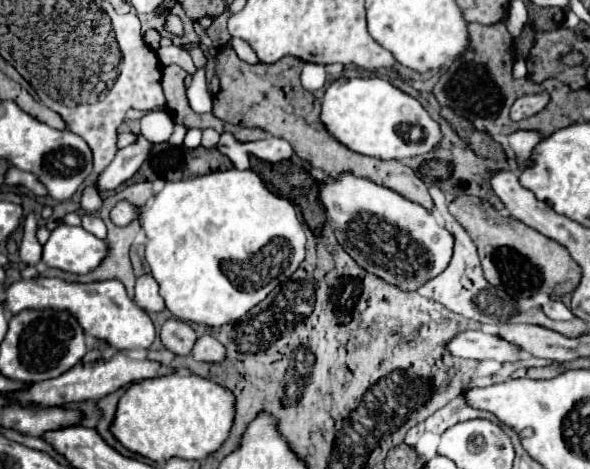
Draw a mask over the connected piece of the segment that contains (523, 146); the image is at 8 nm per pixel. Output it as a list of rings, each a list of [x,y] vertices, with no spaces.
[[[515,130],[513,134],[507,136],[507,140],[519,160],[519,168],[525,168],[525,164],[529,162],[531,150],[541,142],[541,134],[537,134],[537,130]]]

